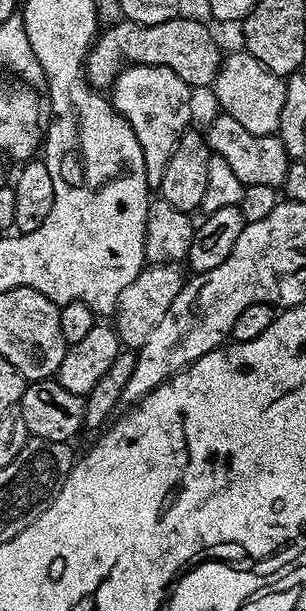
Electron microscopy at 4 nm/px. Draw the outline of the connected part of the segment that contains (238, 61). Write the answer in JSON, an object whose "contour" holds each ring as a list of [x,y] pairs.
{"contour":[[[238,49],[224,56],[221,61],[219,73],[214,77],[211,88],[218,98],[220,110],[226,115],[235,117],[243,129],[247,129],[252,135],[274,134],[279,125],[279,117],[283,111],[283,97],[285,96],[285,84],[282,76],[271,73],[255,57],[251,57],[248,51]]]}

